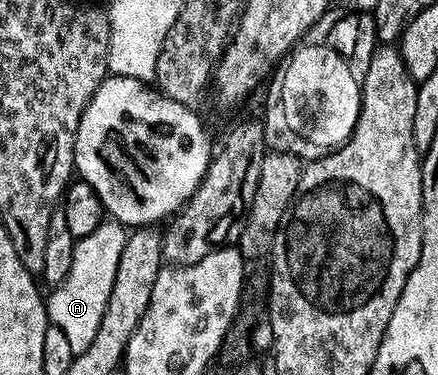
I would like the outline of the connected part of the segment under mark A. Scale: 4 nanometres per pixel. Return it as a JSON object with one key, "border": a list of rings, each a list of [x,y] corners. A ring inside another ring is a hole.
{"border":[[[105,221],[93,232],[90,239],[78,240],[69,277],[46,298],[50,324],[59,327],[67,335],[67,341],[75,355],[84,352],[92,344],[93,337],[100,328],[101,317],[104,316],[105,305],[108,304],[109,294],[112,293],[117,263],[120,261],[126,236],[122,226],[113,221]]]}

